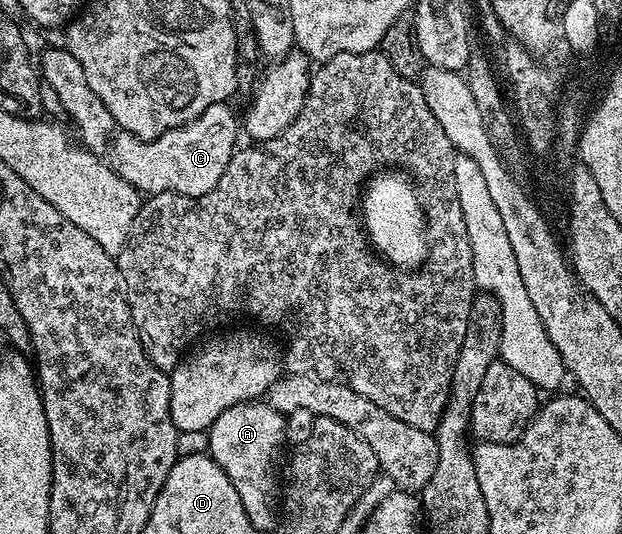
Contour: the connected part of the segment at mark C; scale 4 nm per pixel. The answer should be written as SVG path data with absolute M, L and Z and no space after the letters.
M47 46L46 52L42 55L42 67L40 63L41 82L47 83L54 92L60 97L60 103L65 111L65 118L70 118L74 122L74 127L78 130L81 146L85 150L91 151L95 157L106 163L124 181L128 181L132 186L147 196L159 195L165 191L171 191L173 195L203 195L208 193L224 177L224 169L228 169L228 161L234 156L238 135L240 131L240 119L234 116L234 111L230 108L229 102L213 103L200 113L191 123L185 123L182 127L177 127L171 131L166 131L160 137L151 139L137 139L132 133L123 131L119 128L118 122L108 113L104 101L92 93L88 85L88 77L84 77L84 69L80 69L80 61L72 57L72 53L66 50L65 46Z

